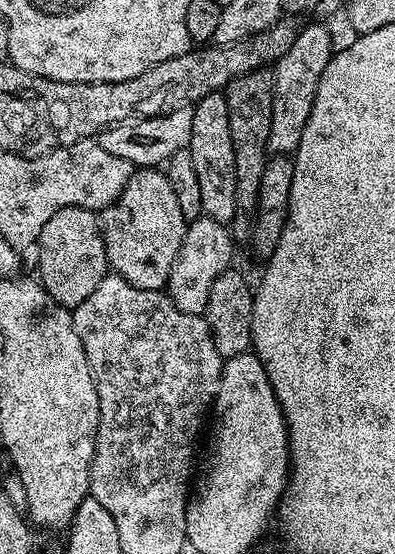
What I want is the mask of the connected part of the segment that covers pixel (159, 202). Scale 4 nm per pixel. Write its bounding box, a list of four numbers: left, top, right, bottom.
[101,167,188,290]

